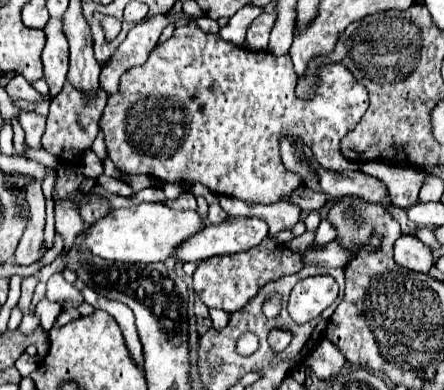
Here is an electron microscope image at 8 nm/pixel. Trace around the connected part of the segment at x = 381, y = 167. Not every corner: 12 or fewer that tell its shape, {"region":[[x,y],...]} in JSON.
{"region":[[381,161],[361,171],[387,183],[393,205],[415,205],[423,171]]}

